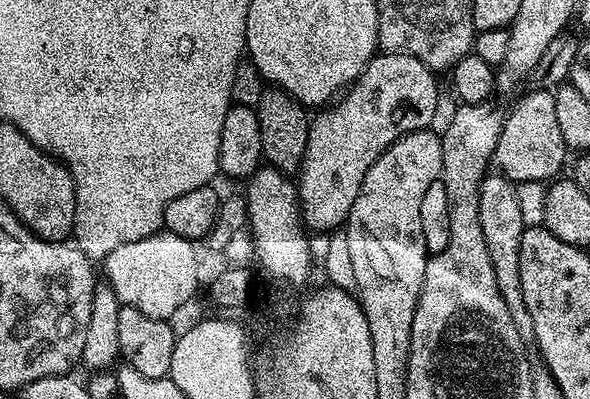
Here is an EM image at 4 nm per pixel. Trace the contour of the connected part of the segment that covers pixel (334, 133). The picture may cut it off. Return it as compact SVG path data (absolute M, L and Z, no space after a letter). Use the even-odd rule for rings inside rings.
M381 52L365 67L357 83L340 97L337 103L341 104L334 103L312 117L306 154L299 169L301 180L297 184L297 194L301 198L301 218L306 229L313 231L314 228L317 232L325 232L324 234L340 229L349 219L351 206L355 206L355 198L359 198L359 190L363 186L363 178L367 178L367 170L375 166L377 159L400 136L406 136L408 132L426 131L432 125L429 123L436 118L437 103L441 100L437 80L435 73L412 54Z

